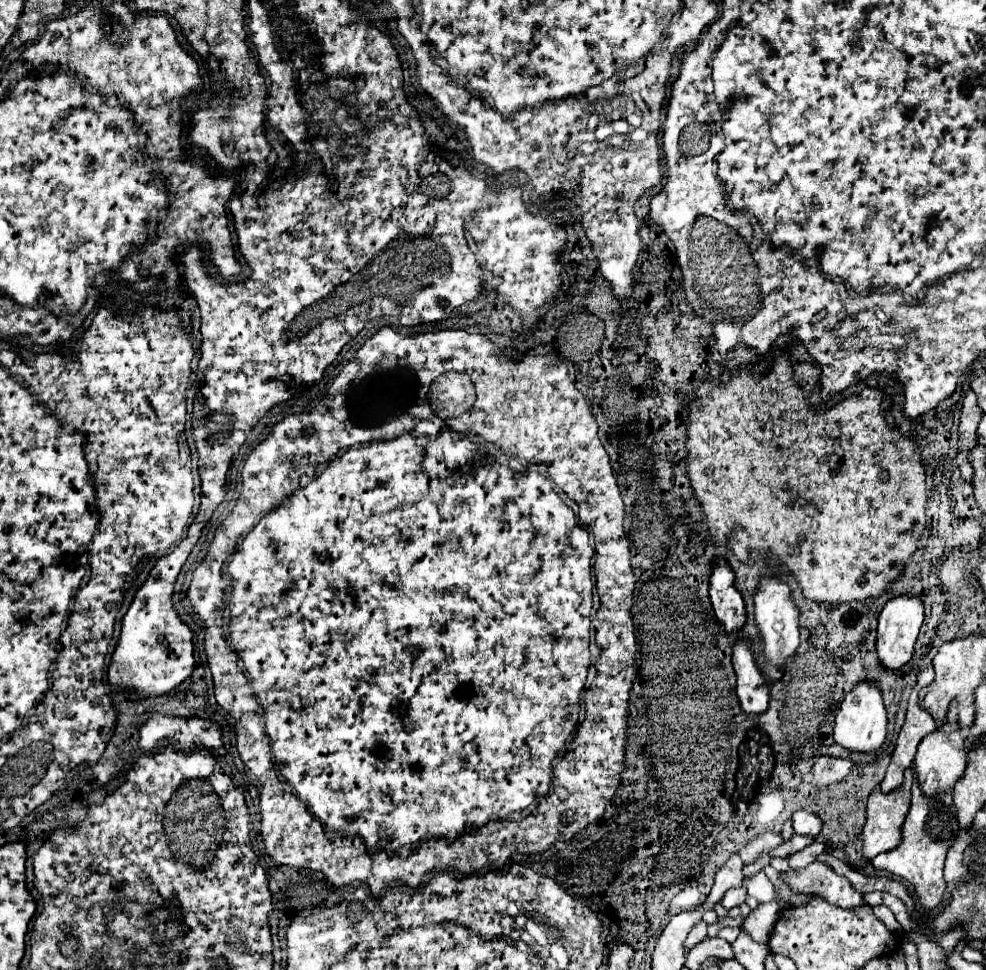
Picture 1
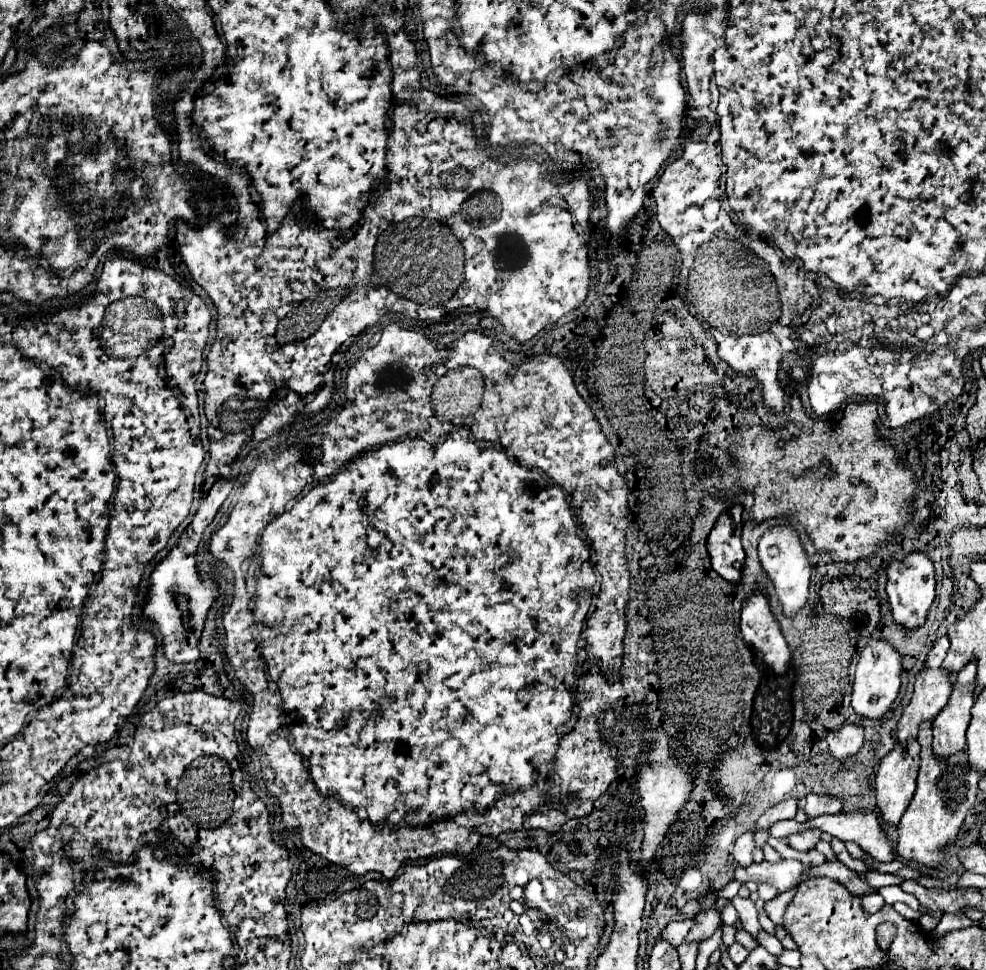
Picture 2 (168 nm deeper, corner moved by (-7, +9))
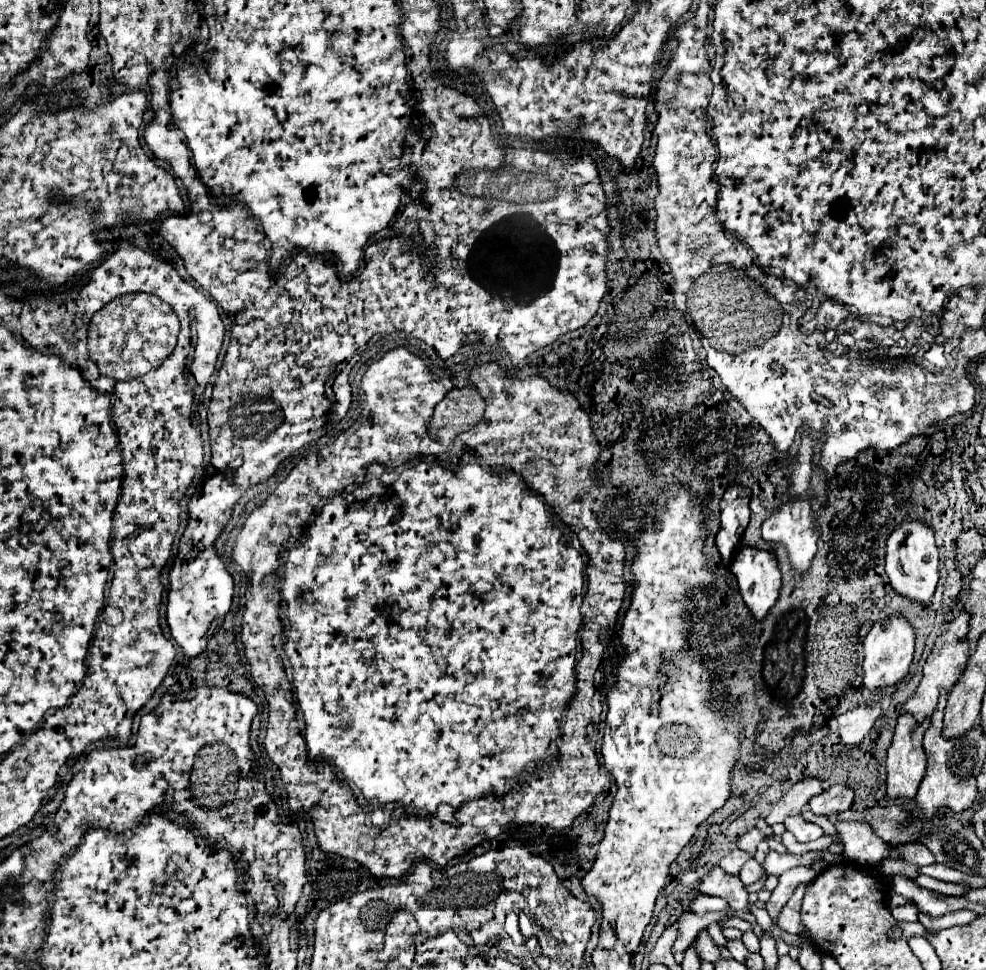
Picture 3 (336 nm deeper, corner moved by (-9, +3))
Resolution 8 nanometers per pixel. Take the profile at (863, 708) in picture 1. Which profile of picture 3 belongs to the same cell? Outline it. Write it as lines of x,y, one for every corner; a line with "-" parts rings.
890,616
882,622
876,622
868,636
864,638
864,688
872,690
882,690
896,686
900,680
908,676
910,662
914,656
914,630
912,626
900,618
900,616

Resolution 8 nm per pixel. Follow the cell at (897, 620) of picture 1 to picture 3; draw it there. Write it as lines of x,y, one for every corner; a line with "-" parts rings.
902,522
890,534
886,548
886,574
890,578
890,586
900,596
922,606
930,604
938,584
938,546
932,530
924,522

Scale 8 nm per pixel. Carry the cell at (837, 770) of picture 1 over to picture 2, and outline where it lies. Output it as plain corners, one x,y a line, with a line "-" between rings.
844,724
838,730
828,732
830,752
836,758
848,758
862,748
864,742
864,728
858,724

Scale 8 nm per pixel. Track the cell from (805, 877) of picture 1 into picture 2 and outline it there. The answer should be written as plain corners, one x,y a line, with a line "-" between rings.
781,860
773,864
763,861
760,864
752,863
750,866
738,866
734,878
742,884
750,881
768,883
782,893
800,882
804,870
808,870
808,866
798,860

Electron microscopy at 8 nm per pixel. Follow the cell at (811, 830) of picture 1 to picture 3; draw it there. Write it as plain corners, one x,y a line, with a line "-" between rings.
834,784
834,786
826,788
822,794
814,796
808,802
808,806
814,814
832,818
832,816
838,816
838,814
846,812
852,806
852,798
854,798
854,792
848,786

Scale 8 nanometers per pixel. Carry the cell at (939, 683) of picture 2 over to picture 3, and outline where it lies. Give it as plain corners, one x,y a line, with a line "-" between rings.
962,612
958,618
954,618
950,622
950,628
942,636
936,638
934,648
932,648
932,652
930,652
930,656
928,656
928,660
924,664
924,678
922,678
918,690
914,692
914,696
910,696
906,700
906,704
904,704
904,708
902,708
902,714
912,714
918,724
932,716
932,712
934,712
934,708
938,704
940,694
948,694
956,686
958,678
964,672
964,666
966,666
968,654
970,654
970,646
966,644
968,620
970,620
970,616
966,612

